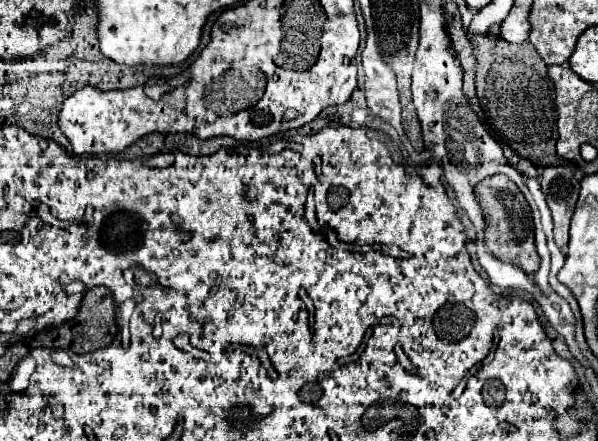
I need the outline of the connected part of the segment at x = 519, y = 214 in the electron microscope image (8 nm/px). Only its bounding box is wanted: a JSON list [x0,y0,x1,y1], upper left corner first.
[476,175,540,275]

